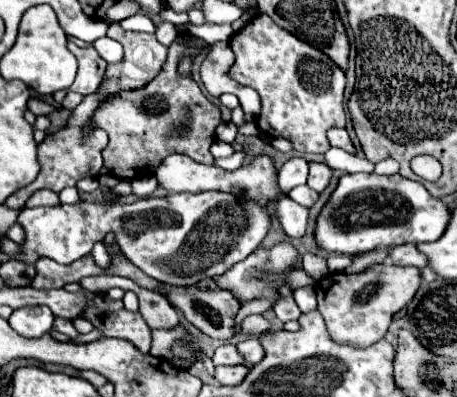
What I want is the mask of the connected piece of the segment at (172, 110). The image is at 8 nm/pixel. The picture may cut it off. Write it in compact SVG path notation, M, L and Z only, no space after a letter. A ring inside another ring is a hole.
M177 42L169 46L167 62L161 72L147 82L143 88L123 90L115 96L103 100L95 114L91 116L91 124L83 130L85 134L93 128L103 128L109 134L109 144L103 150L103 166L117 178L143 178L153 176L163 158L173 152L181 152L195 162L213 164L213 156L209 146L215 142L215 128L221 122L221 112L215 108L201 92L193 78L181 78L177 74L177 62L185 48ZM207 108L207 112L205 112ZM175 122L183 122L191 126L191 138L173 138L169 128Z

